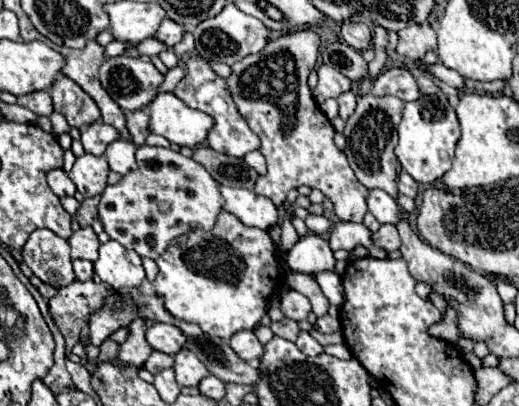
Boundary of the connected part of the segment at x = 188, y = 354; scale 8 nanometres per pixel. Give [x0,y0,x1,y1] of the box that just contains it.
[175,348,209,388]

